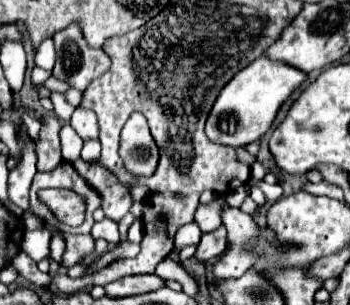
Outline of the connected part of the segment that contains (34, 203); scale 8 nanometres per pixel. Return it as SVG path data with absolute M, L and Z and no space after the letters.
M61 162L55 170L51 172L37 172L31 184L31 196L29 196L29 206L31 208L39 208L41 210L41 218L47 218L47 208L43 210L43 204L37 200L37 192L41 188L69 188L75 190L77 194L85 196L87 200L87 220L79 226L79 228L71 228L69 232L73 234L89 234L91 226L93 226L93 212L101 206L101 196L97 192L93 192L93 188L87 184L87 180L83 180L83 176L79 176L79 172L73 168L73 164L69 162Z

